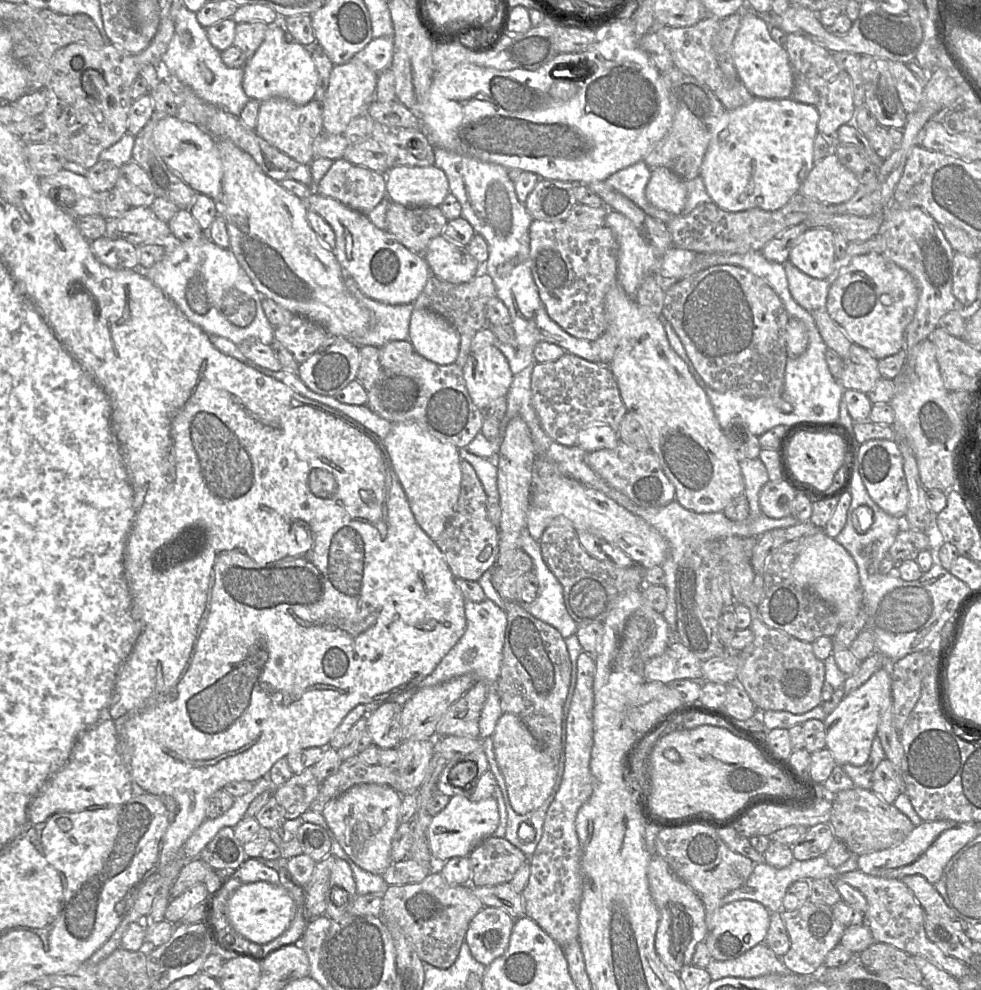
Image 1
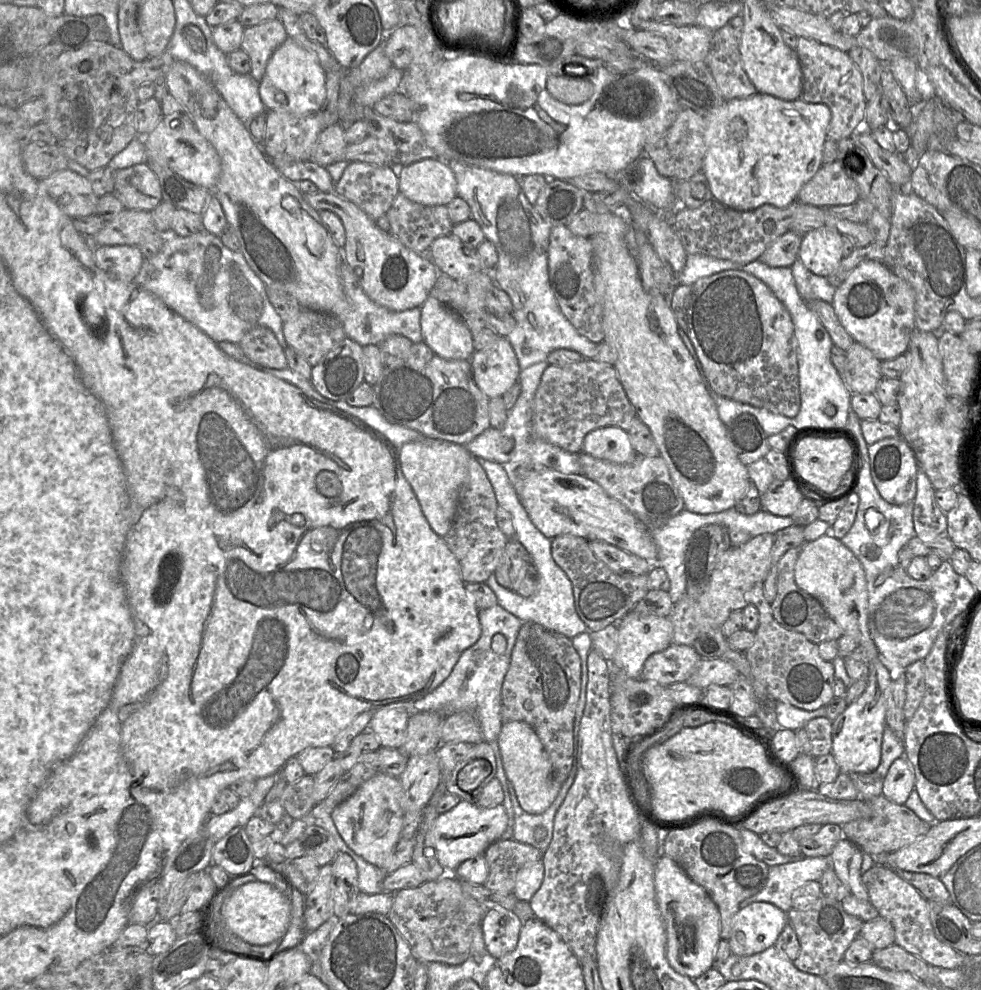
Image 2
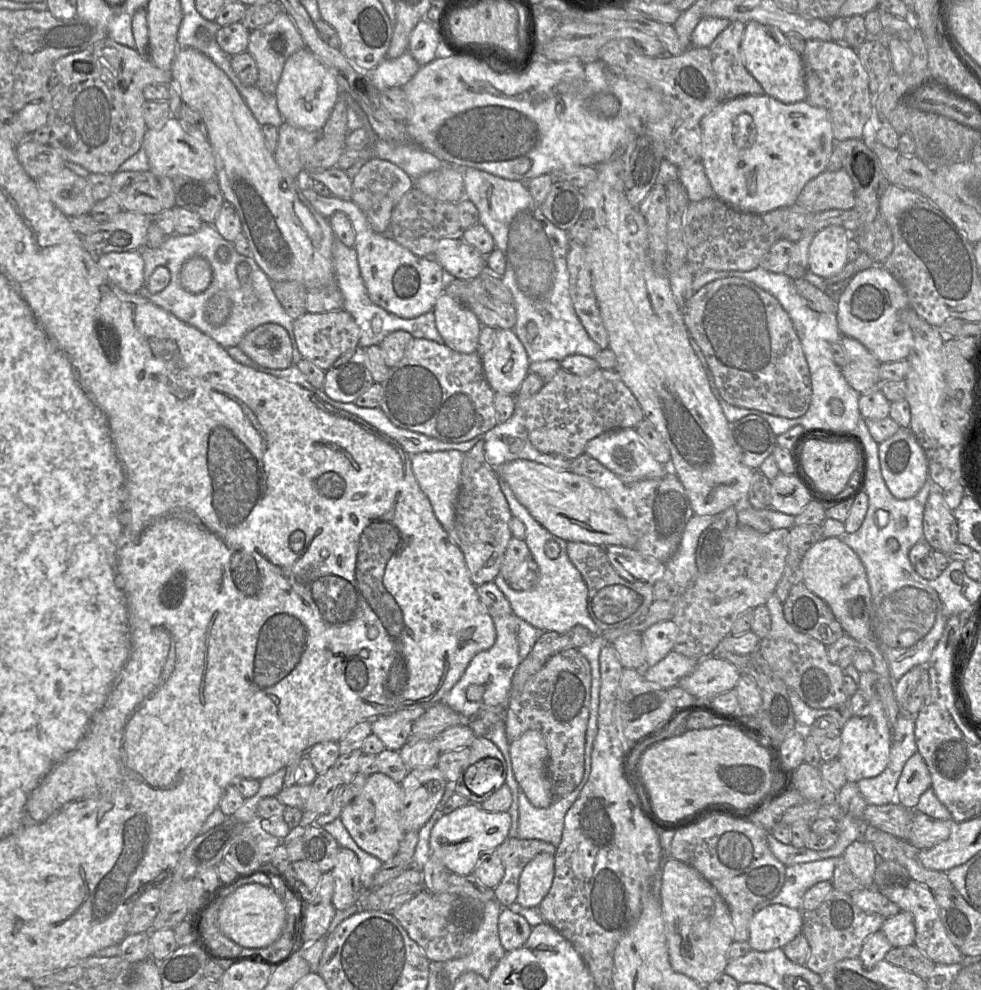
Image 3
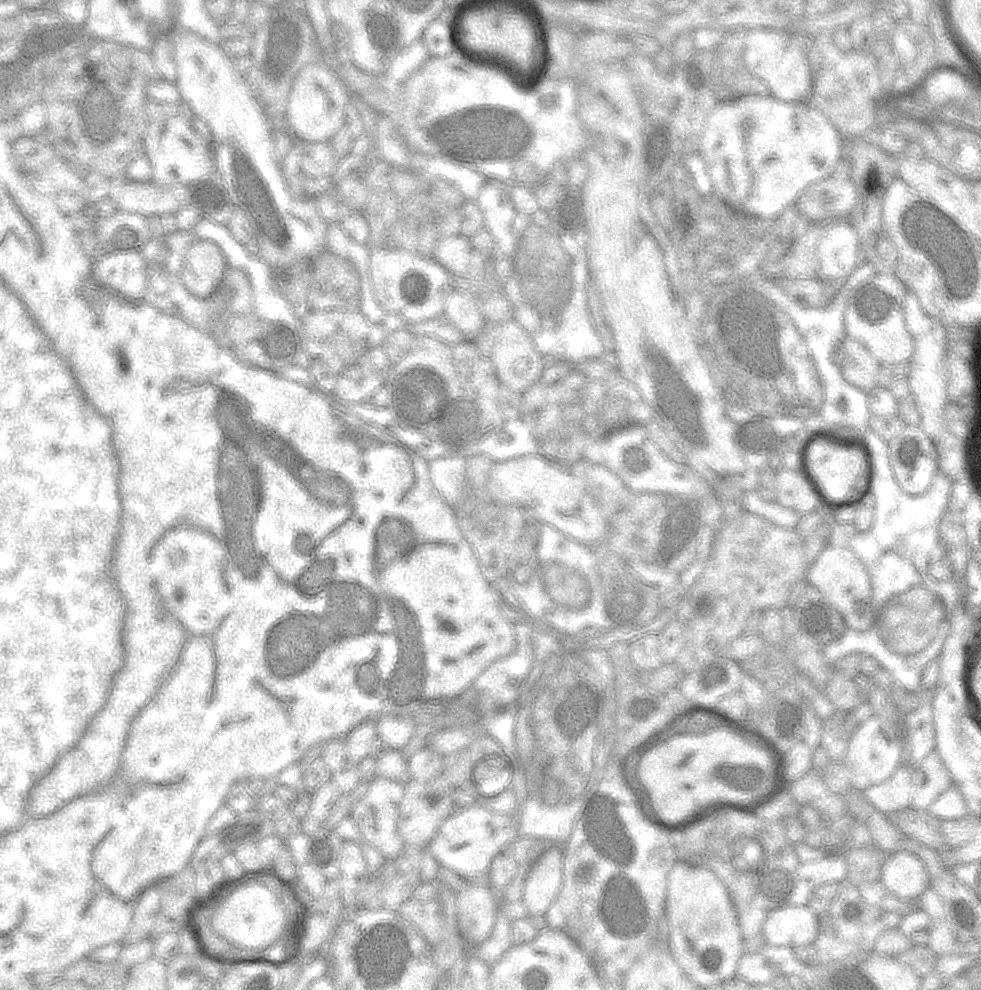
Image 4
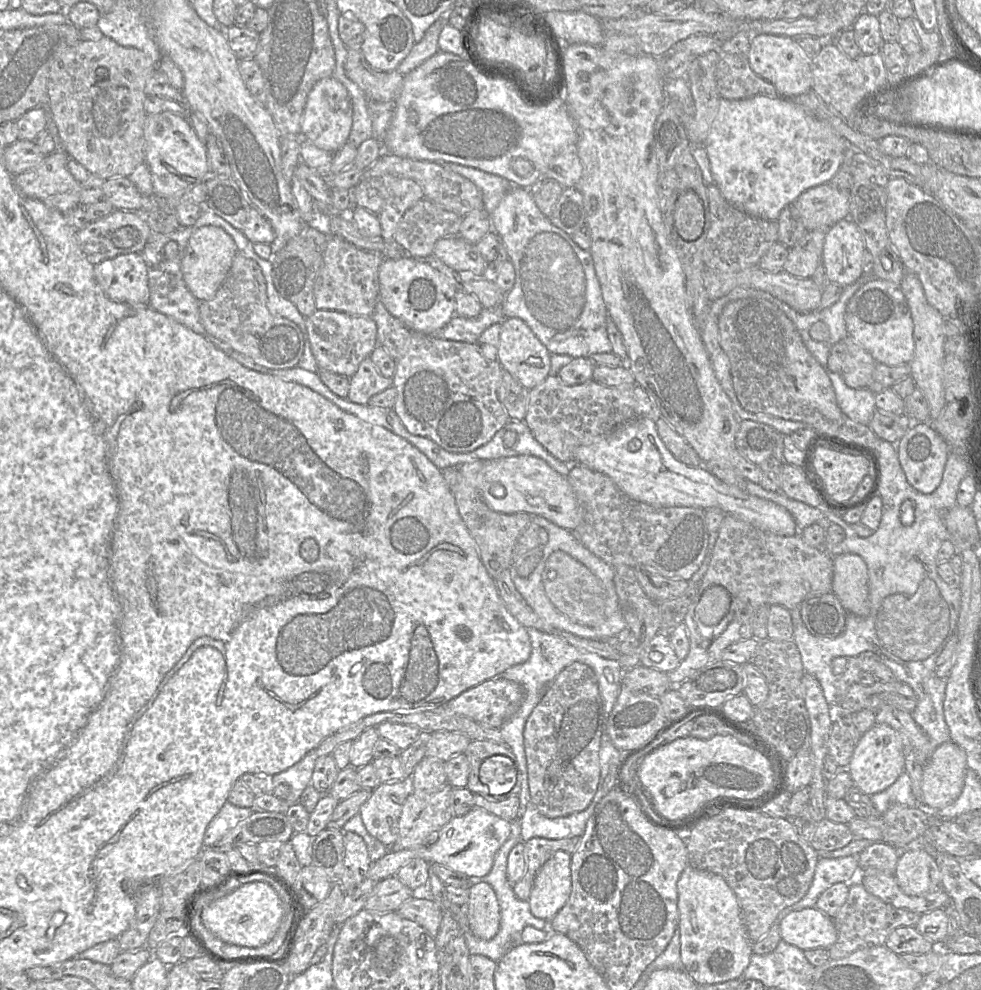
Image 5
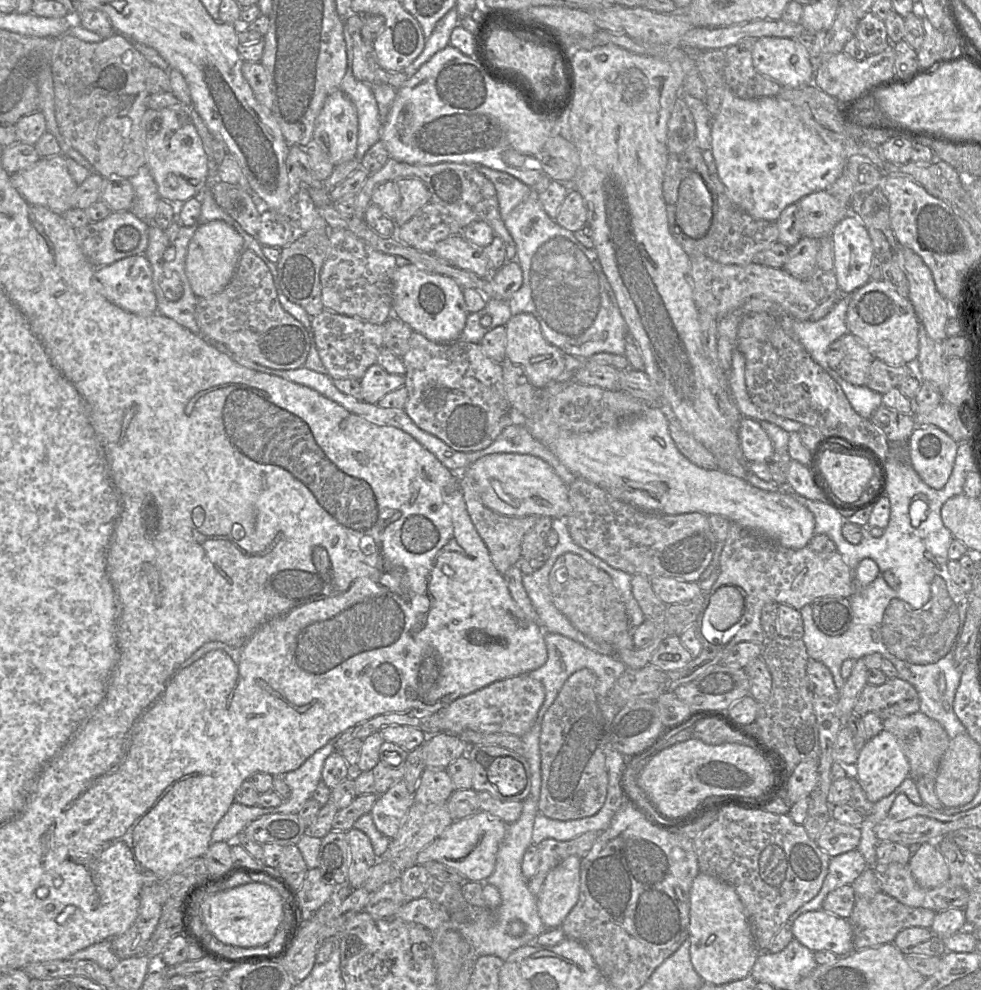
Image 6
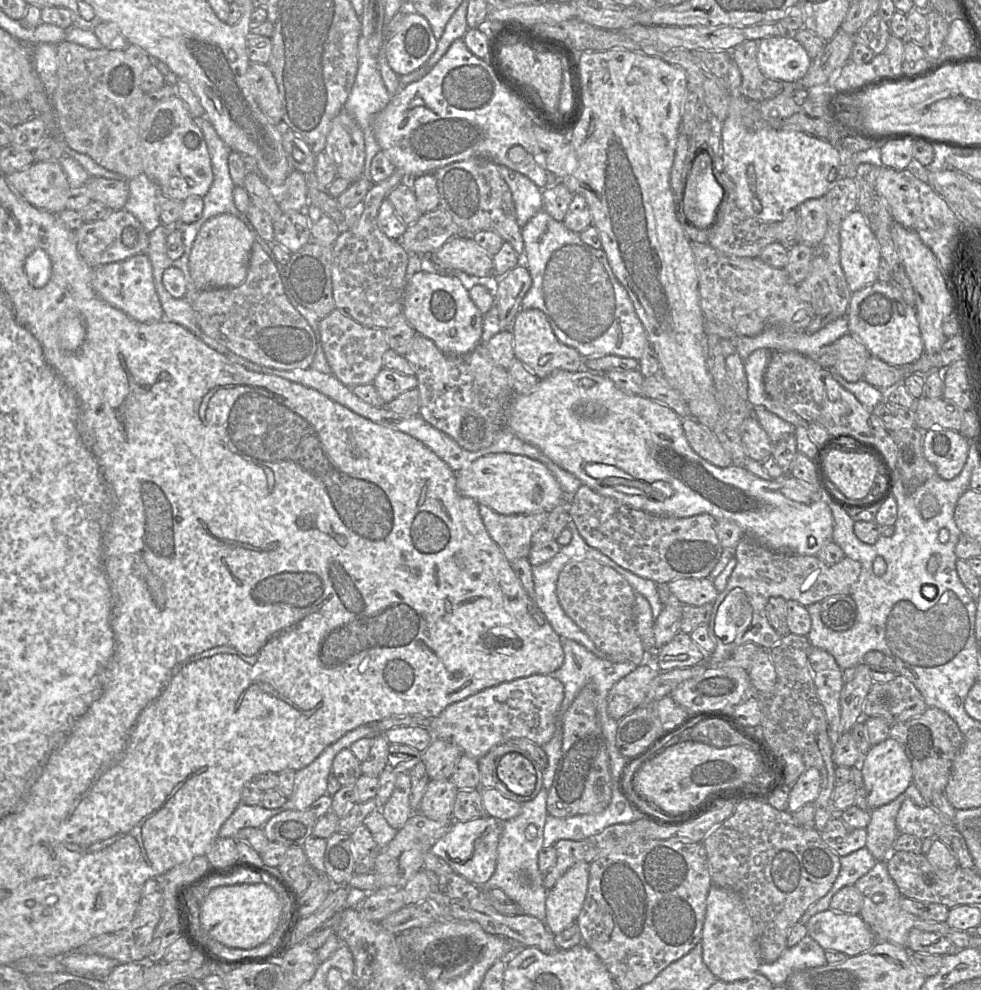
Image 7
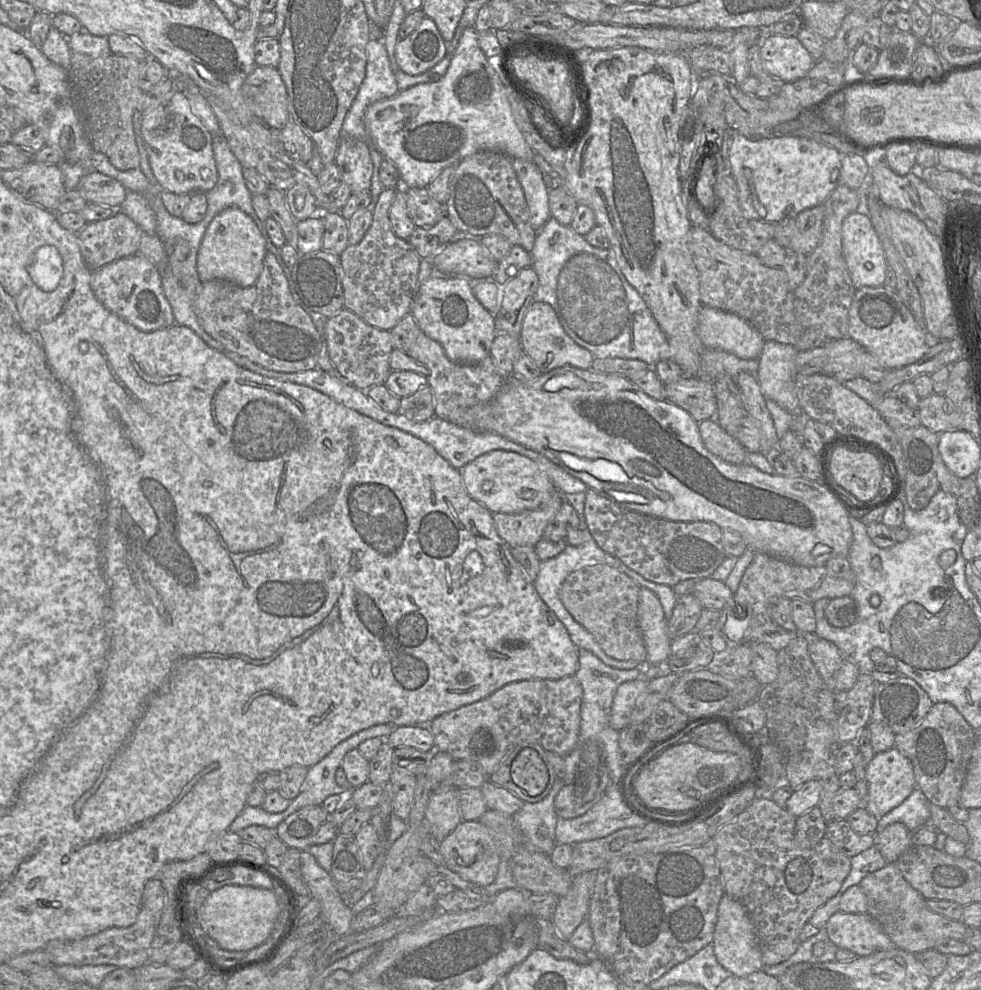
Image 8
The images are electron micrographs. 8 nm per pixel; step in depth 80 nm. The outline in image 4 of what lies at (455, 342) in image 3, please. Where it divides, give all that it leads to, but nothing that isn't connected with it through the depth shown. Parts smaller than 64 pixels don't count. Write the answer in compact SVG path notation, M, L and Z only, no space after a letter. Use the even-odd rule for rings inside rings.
M454 290L445 303L443 315L465 336L467 341L475 341L486 323L475 301Z

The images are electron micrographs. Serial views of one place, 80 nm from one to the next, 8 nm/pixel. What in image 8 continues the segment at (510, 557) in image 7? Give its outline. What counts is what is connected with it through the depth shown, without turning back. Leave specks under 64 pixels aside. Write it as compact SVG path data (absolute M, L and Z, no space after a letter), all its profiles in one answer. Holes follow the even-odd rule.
M555 492L546 503L537 509L515 514L492 513L497 533L510 548L535 547L563 502L564 497L559 492Z

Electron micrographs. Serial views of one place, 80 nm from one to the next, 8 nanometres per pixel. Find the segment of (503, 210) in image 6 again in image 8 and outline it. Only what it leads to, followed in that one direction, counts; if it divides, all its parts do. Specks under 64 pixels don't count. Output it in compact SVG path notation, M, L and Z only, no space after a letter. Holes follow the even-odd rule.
M512 159L512 164L524 191L530 223L539 231L551 218L549 189L545 184L543 173L534 161Z

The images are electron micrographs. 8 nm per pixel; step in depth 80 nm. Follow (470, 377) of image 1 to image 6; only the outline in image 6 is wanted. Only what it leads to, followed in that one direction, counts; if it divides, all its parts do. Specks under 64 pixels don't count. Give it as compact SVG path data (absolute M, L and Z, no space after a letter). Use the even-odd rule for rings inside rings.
M528 313L512 316L505 325L506 330L506 360L521 367L535 388L543 388L556 381L565 369L565 355L557 347L549 344L541 332L539 322Z

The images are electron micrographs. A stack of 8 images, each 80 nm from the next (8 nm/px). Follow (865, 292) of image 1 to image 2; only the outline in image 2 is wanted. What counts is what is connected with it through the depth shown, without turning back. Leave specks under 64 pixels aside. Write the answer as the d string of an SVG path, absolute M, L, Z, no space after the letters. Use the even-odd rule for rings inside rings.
M883 262L859 264L836 288L831 304L854 342L868 348L878 360L895 359L907 352L915 330L915 292Z

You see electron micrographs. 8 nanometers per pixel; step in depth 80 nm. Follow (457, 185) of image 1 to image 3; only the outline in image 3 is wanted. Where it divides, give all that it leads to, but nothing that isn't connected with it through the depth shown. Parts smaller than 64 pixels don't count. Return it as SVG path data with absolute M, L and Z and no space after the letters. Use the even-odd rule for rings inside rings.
M474 168L461 169L464 197L469 199L479 212L479 223L491 234L506 258L502 283L513 297L516 323L512 329L526 350L530 363L556 360L560 362L570 355L583 355L594 359L601 351L587 334L573 308L569 290L567 254L571 244L568 231L553 225L541 212L524 183L507 180Z

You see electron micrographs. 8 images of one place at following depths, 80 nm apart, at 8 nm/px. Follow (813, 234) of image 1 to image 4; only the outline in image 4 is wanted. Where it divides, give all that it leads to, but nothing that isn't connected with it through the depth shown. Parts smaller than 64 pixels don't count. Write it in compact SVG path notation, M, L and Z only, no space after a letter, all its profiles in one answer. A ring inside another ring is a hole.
M848 220L839 221L831 226L817 247L818 278L849 277L857 267L858 247L857 234Z

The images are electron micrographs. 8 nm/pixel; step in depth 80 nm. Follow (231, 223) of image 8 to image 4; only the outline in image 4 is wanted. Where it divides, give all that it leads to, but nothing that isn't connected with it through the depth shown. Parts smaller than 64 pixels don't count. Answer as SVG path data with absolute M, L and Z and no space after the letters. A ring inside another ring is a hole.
M199 240L186 253L181 282L194 297L207 299L217 290L226 267L219 247L213 242Z

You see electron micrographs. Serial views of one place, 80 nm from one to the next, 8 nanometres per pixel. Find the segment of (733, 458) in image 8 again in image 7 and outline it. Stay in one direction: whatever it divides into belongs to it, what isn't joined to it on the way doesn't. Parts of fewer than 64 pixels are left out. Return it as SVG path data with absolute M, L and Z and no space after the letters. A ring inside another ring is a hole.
M683 418L682 425L689 445L698 455L721 468L732 465L731 457L713 430L694 418Z

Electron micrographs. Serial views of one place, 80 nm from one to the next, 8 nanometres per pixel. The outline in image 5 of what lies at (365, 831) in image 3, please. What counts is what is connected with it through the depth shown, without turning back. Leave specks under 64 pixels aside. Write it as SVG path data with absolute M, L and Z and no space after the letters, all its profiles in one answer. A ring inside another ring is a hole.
M407 781L380 783L360 807L358 814L368 833L389 848L397 840L399 818L410 793Z

